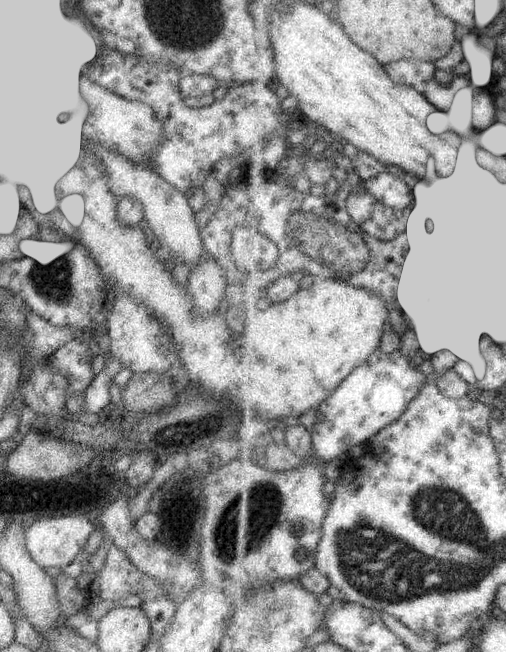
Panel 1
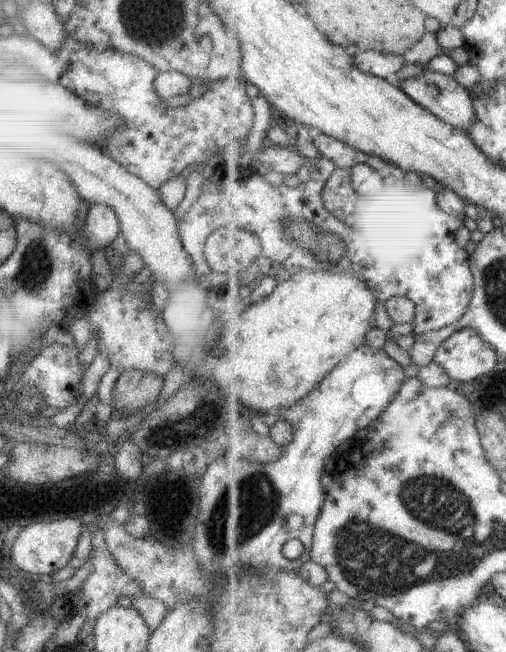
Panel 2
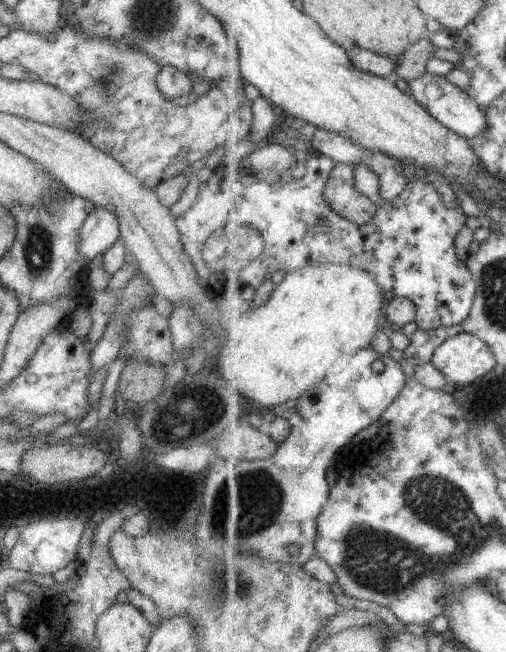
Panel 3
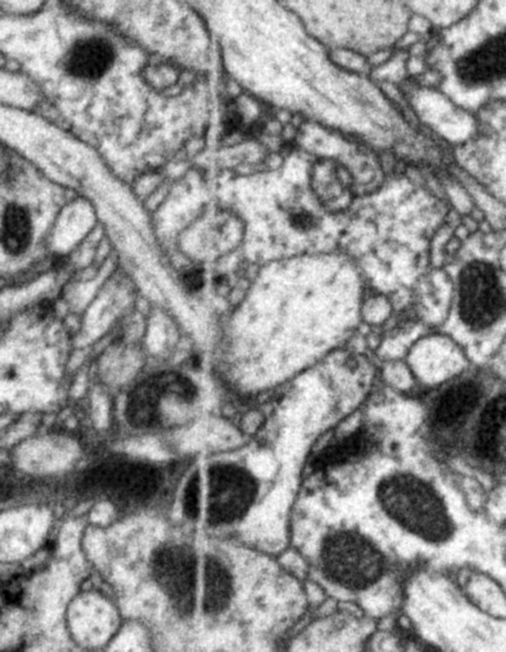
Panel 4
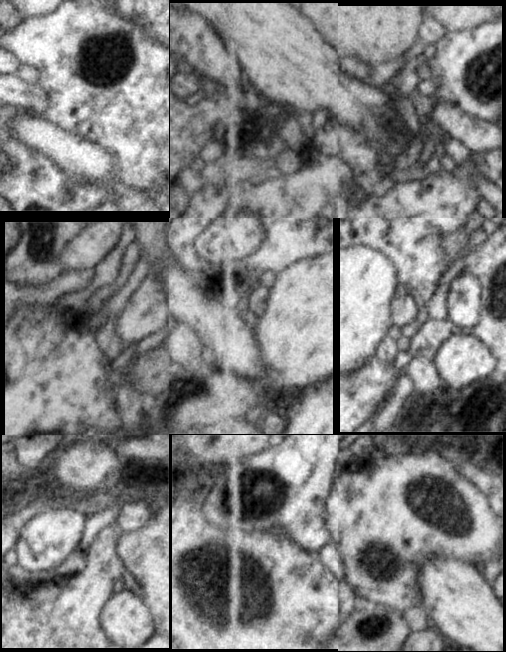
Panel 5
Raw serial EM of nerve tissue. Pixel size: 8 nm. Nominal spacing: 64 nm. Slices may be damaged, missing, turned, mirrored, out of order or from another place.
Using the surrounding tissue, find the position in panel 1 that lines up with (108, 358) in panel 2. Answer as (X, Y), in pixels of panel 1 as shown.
(125, 355)

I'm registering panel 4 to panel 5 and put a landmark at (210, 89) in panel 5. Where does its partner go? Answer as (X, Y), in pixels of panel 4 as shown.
(191, 80)

